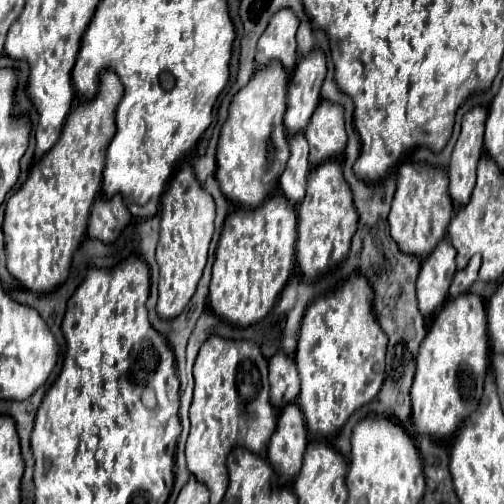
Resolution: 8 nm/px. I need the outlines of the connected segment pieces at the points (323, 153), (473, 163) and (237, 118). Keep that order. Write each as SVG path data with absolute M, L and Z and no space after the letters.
M321 99L305 129L305 137L309 141L309 157L313 167L339 155L339 151L343 151L347 143L343 127L343 107L339 103Z
M475 105L465 113L461 123L461 135L455 143L449 163L449 193L457 207L465 205L475 187L477 163L483 155L483 133L485 133L487 107Z
M271 61L267 69L257 69L251 83L247 83L231 101L229 117L219 135L215 177L223 195L235 203L247 207L261 205L263 199L279 185L277 181L289 159L287 131L283 127L287 81L289 73L283 65L279 65L279 61Z

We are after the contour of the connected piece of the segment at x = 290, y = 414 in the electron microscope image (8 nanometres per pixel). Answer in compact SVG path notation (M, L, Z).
M291 403L281 409L277 429L267 445L267 459L271 461L279 477L283 477L283 481L291 481L295 473L299 473L305 445L307 427L303 421L303 413L297 403Z

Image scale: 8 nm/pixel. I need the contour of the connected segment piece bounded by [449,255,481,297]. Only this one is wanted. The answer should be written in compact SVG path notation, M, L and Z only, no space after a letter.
M479 255L471 257L471 261L467 263L467 267L461 269L459 273L455 273L453 283L451 283L451 289L449 289L449 297L457 297L459 293L469 291L469 287L471 287L471 285L475 283L475 279L477 279L479 267L481 267L481 257L479 257Z

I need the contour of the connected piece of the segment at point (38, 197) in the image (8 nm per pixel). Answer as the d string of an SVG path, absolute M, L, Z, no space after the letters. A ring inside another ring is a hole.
M105 69L93 99L77 103L69 113L57 145L29 171L27 181L7 201L3 233L9 273L35 293L49 293L67 279L75 249L87 231L87 217L101 191L107 145L115 135L115 109L123 99L117 73Z

